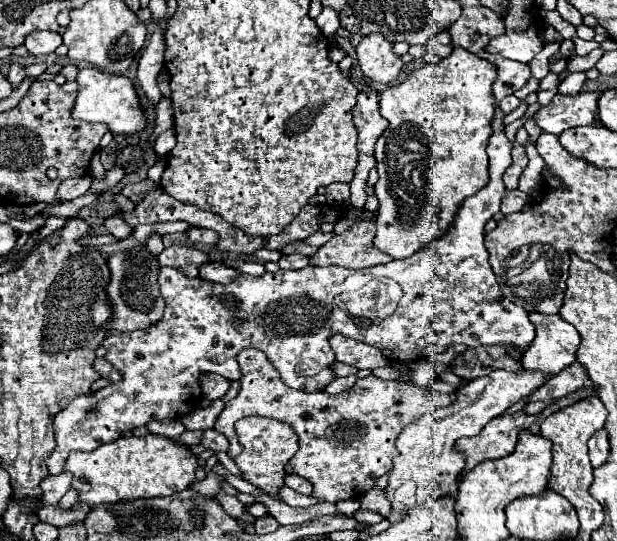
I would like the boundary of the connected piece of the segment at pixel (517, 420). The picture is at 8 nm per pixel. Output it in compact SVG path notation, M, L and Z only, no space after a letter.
M587 382L587 386L585 386L583 390L573 392L571 396L565 396L565 398L561 398L561 400L555 400L551 406L547 406L547 408L545 408L543 412L539 412L539 414L533 414L533 416L529 416L529 414L525 414L525 412L501 414L501 416L493 418L489 424L485 424L485 428L481 430L481 434L479 434L479 436L473 436L473 438L467 438L467 440L457 440L457 450L465 456L465 468L463 468L461 476L463 476L463 474L467 474L469 470L473 470L473 468L475 468L479 462L483 462L483 460L495 460L495 458L509 456L509 454L515 450L517 434L519 434L523 428L529 428L531 432L535 432L535 434L537 434L537 432L539 432L541 422L543 422L549 414L553 414L553 412L557 412L557 410L565 408L567 404L573 404L575 400L583 398L583 396L589 396L589 394L595 394L595 390L593 390L593 386Z

